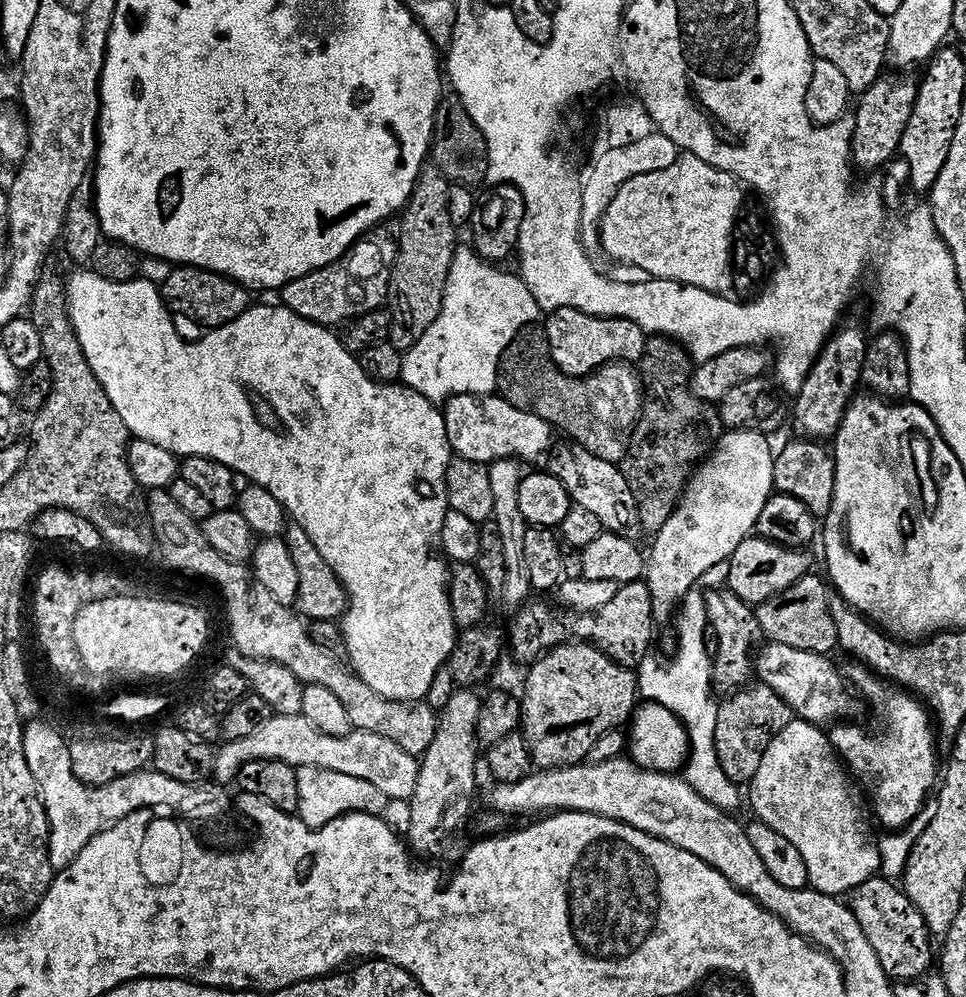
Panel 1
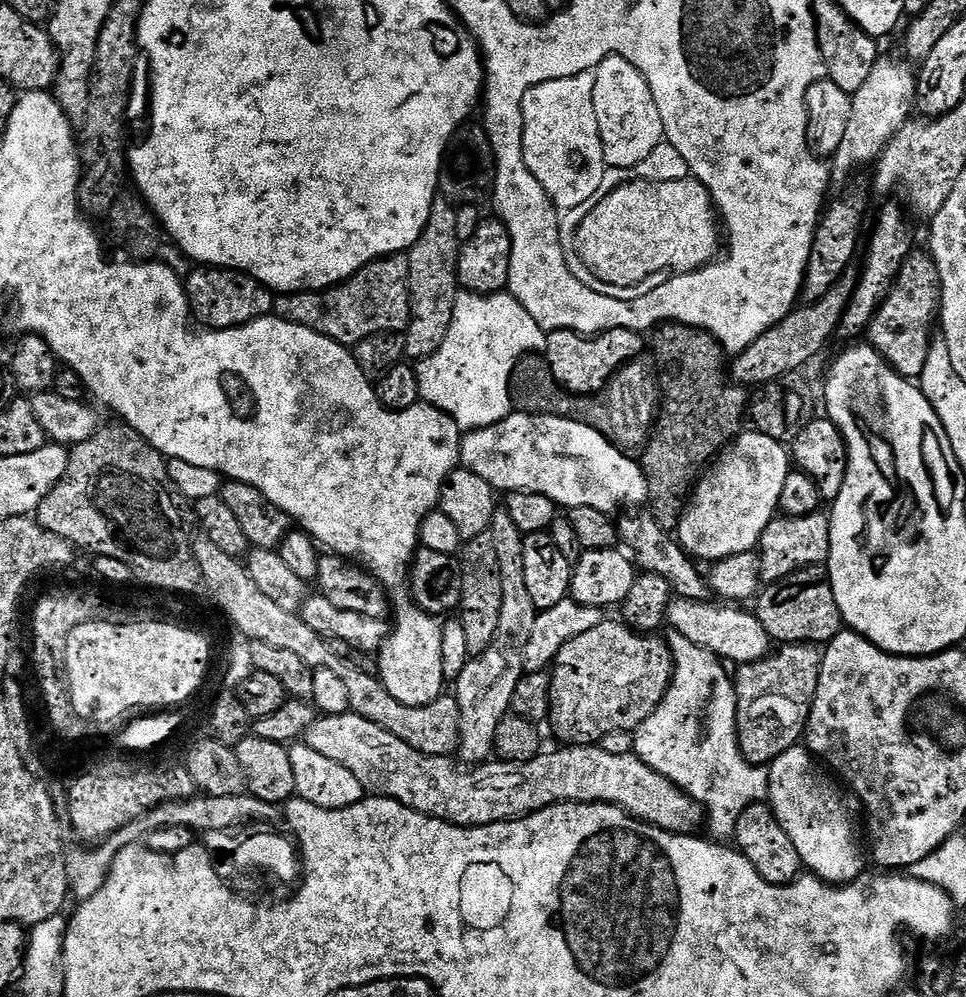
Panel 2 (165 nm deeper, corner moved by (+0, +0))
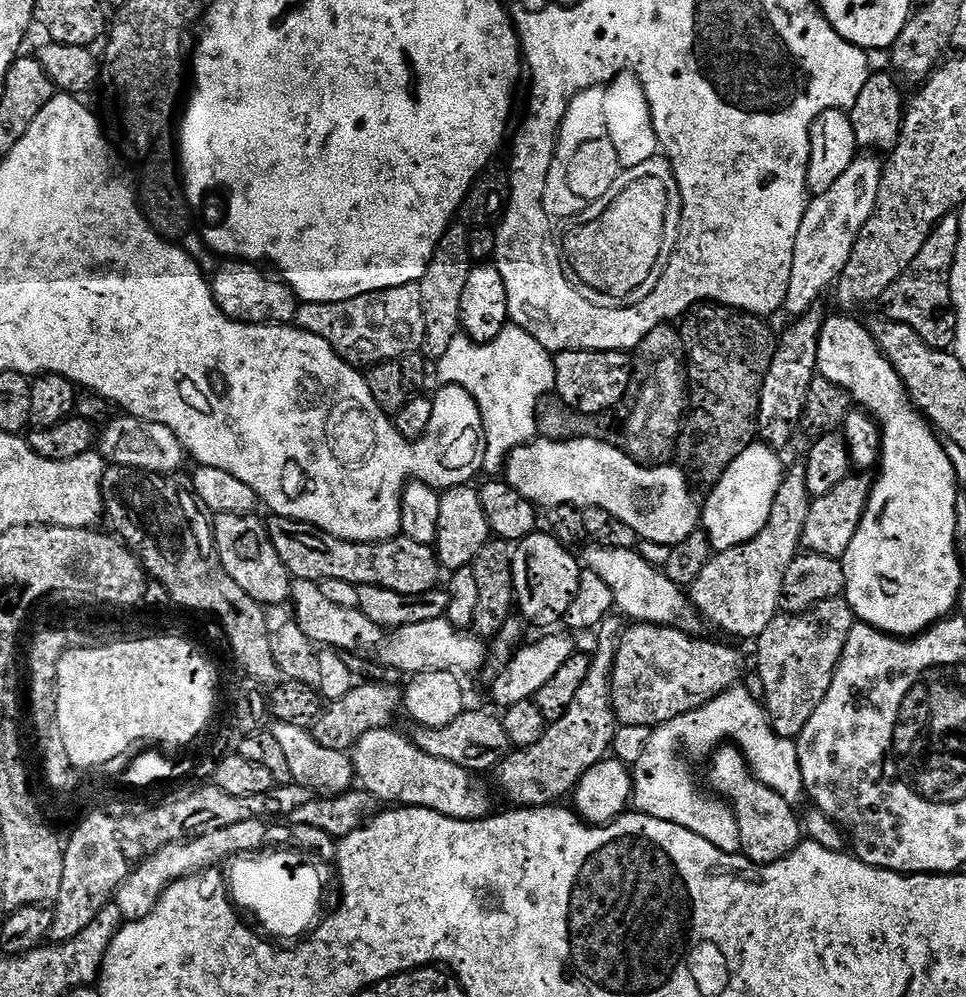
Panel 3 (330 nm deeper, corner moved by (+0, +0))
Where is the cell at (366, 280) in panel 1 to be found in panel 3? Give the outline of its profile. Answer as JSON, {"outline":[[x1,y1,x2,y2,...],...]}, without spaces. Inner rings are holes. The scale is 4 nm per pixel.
{"outline":[[419,283,362,294,346,302,301,303,297,307,294,324,310,334,318,334,318,338,326,338,344,361,364,370,388,360,415,357,423,349,426,338,426,318]]}

